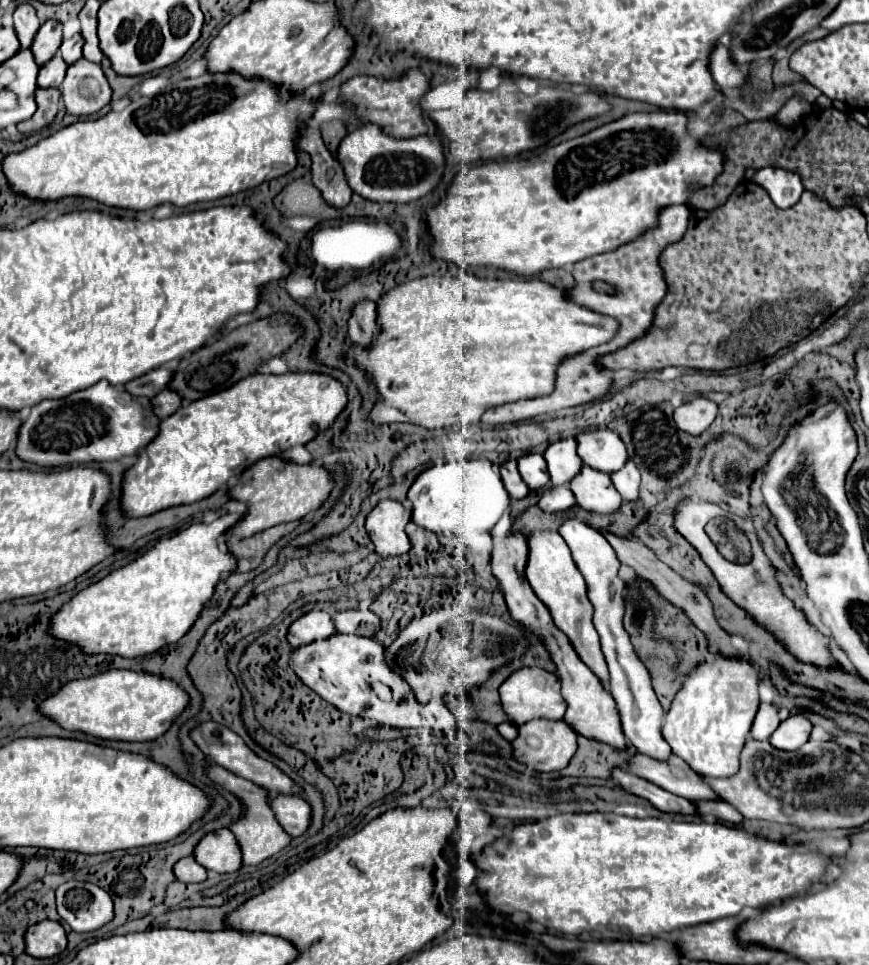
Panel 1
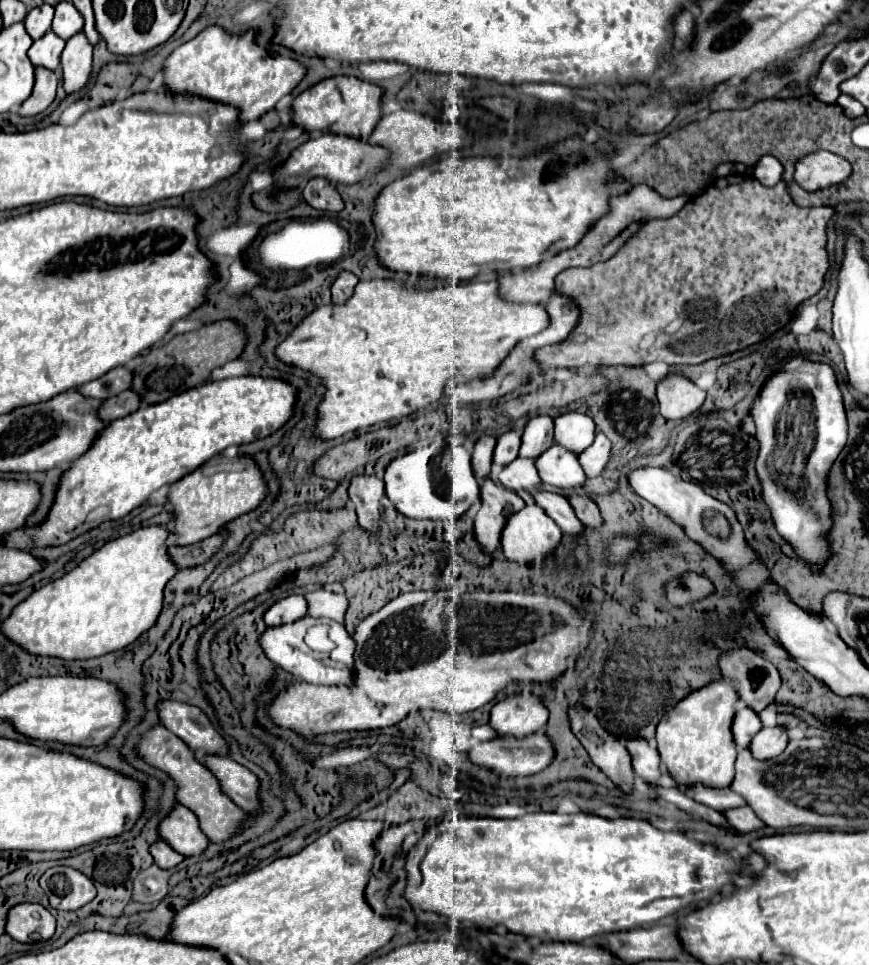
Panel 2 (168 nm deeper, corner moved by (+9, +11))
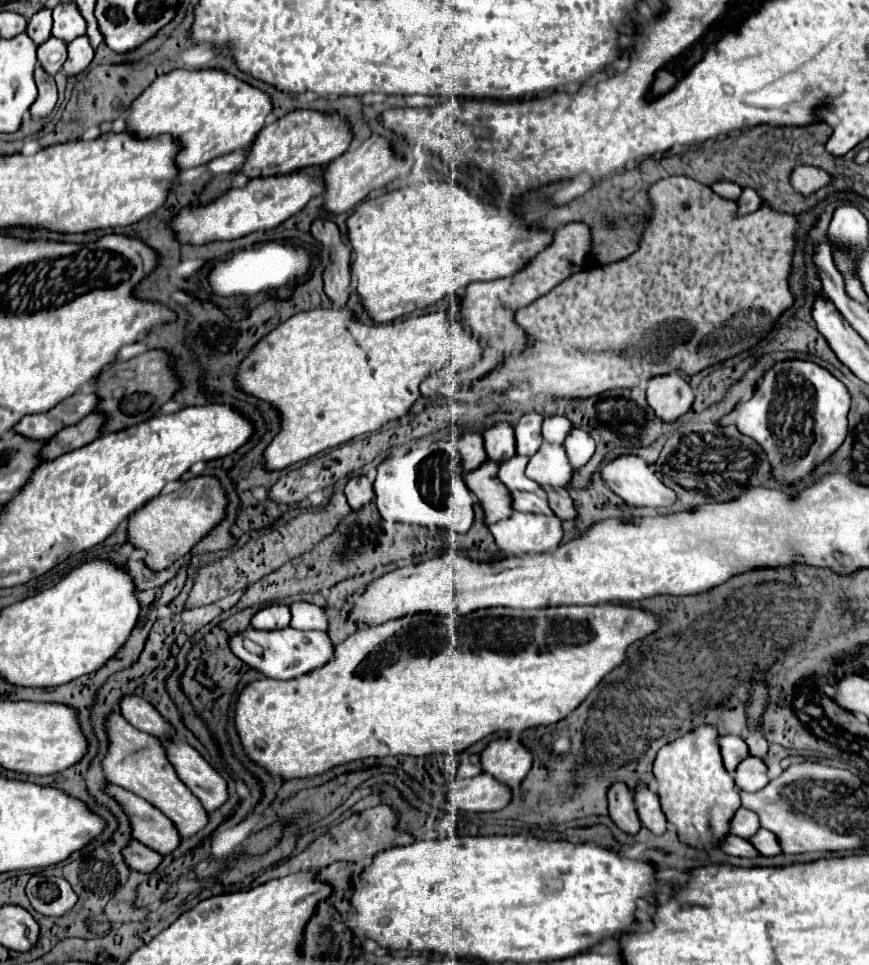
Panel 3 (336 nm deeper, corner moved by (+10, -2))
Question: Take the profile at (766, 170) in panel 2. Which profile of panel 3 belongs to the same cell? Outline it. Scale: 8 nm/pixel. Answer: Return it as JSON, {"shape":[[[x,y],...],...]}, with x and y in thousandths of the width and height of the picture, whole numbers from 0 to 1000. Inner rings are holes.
{"shape":[[[855,196],[846,210],[848,210],[848,223],[867,221],[867,219],[869,219],[869,217],[873,217],[873,212],[876,212],[873,202],[871,202],[867,196]]]}

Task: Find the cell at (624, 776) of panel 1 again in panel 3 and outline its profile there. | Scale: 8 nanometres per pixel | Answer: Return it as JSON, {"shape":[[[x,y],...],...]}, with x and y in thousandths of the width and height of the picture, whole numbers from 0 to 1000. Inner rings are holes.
{"shape":[[[837,865],[830,880],[846,888],[871,888],[873,886],[873,882],[862,872],[855,872],[853,867],[846,867],[846,865]]]}

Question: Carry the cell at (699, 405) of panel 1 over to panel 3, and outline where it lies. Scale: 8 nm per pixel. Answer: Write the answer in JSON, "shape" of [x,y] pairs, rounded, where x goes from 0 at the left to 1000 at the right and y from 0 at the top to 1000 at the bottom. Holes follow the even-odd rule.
{"shape":[[[768,387],[751,391],[745,403],[747,422],[763,436],[777,436],[788,430],[797,420],[797,403],[781,387]]]}

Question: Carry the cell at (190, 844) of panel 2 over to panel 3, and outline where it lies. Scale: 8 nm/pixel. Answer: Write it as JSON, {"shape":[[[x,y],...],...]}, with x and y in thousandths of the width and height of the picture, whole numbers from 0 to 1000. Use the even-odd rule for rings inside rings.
{"shape":[[[123,811],[119,816],[119,820],[125,826],[130,826],[139,834],[144,845],[148,847],[153,869],[158,869],[160,874],[174,878],[176,882],[181,882],[185,886],[197,884],[206,876],[206,863],[204,863],[201,855],[174,832],[169,832],[162,826],[158,826],[155,822],[144,820],[142,816],[132,816],[128,811]]]}

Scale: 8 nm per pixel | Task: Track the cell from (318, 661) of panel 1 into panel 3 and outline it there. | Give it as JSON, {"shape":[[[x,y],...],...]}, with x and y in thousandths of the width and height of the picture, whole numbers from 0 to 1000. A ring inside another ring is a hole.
{"shape":[[[284,650],[264,662],[264,670],[270,681],[284,687],[289,693],[300,695],[314,704],[339,704],[367,689],[374,689],[383,681],[383,668],[374,654],[342,654],[335,650],[316,654],[298,654]]]}

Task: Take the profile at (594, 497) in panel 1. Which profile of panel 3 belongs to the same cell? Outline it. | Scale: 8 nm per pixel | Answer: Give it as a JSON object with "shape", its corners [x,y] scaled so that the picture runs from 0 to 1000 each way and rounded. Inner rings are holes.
{"shape":[[[625,457],[620,467],[611,472],[604,490],[620,503],[650,505],[657,498],[659,484],[652,482],[648,461],[634,461],[632,457]]]}

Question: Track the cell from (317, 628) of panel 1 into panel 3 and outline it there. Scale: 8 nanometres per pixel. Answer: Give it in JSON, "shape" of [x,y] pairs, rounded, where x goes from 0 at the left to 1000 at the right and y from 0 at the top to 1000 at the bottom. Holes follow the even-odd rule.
{"shape":[[[310,627],[310,629],[303,629],[298,631],[291,641],[289,641],[289,648],[293,652],[326,652],[330,650],[335,644],[335,637],[333,637],[333,629],[330,627]]]}

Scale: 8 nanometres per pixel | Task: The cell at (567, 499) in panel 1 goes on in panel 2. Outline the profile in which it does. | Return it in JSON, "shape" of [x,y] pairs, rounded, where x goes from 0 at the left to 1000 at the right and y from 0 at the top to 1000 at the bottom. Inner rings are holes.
{"shape":[[[594,475],[589,481],[585,481],[585,485],[580,485],[573,495],[591,510],[598,508],[610,510],[617,504],[621,504],[621,491],[614,477],[603,477],[603,475]]]}

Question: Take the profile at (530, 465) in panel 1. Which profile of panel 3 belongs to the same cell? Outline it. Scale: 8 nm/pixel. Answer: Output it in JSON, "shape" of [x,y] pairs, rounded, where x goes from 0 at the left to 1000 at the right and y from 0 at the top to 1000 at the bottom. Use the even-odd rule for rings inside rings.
{"shape":[[[579,436],[558,445],[556,455],[558,455],[558,467],[563,476],[574,480],[593,472],[593,453],[590,453],[590,442],[586,438]]]}

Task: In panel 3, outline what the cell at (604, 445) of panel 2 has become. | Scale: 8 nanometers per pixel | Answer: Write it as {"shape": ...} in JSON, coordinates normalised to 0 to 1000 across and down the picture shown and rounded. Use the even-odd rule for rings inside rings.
{"shape":[[[659,442],[655,447],[655,451],[650,453],[648,463],[652,467],[652,474],[655,474],[655,480],[657,480],[659,486],[673,482],[673,478],[678,478],[680,472],[685,469],[685,457],[682,457],[682,453],[675,447],[664,445],[664,442]]]}

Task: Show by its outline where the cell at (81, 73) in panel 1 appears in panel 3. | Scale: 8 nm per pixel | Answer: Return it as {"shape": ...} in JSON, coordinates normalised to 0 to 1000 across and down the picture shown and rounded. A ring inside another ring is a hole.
{"shape":[[[96,36],[96,38],[79,45],[79,59],[72,67],[72,74],[77,78],[89,78],[96,72],[100,72],[105,61],[107,61],[107,49],[102,47],[102,38]]]}

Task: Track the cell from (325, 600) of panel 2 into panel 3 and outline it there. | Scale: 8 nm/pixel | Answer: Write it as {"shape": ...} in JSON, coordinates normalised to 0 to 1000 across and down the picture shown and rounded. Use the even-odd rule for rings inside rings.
{"shape":[[[344,623],[344,625],[335,625],[335,650],[344,652],[344,654],[356,654],[356,652],[367,652],[374,654],[376,652],[376,639],[372,635],[372,629]]]}

